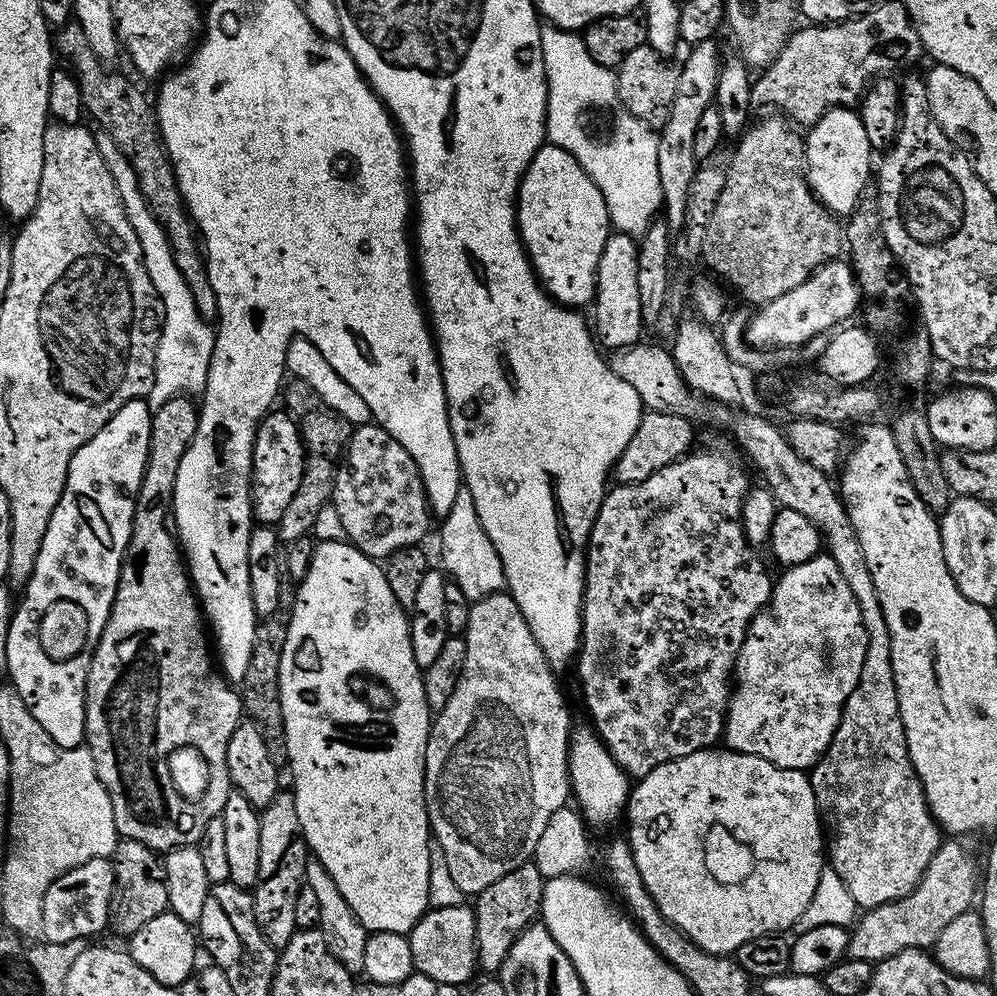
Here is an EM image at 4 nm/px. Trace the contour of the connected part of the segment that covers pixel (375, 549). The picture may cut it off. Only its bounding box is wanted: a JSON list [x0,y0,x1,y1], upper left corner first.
[330,422,430,562]

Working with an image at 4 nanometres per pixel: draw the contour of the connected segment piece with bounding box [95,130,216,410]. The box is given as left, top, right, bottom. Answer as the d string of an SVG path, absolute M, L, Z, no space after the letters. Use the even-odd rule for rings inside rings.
M97 131L95 138L98 150L118 186L118 194L124 203L126 218L130 218L130 226L134 226L134 234L138 234L146 274L150 274L150 282L154 282L154 290L160 298L160 304L164 307L164 322L160 325L160 337L156 347L154 386L146 397L148 407L155 410L162 406L162 402L175 396L203 393L208 381L208 367L216 338L209 321L205 320L194 306L192 291L186 284L186 278L182 278L182 270L178 270L178 262L174 262L170 242L162 226L154 218L138 186L138 176L134 174L134 166L130 166L126 154L122 154L114 138L110 138L107 132Z

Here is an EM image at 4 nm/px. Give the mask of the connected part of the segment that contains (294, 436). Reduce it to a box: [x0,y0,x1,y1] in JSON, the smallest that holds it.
[252,411,305,525]

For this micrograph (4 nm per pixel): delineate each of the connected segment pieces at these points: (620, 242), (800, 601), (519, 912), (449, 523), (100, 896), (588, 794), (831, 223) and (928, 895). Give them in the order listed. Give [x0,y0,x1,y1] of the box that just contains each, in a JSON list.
[[590,231,646,349],[722,554,866,772],[474,862,545,974],[440,487,505,601],[39,856,114,943],[568,726,630,825],[702,115,842,306],[846,839,978,962]]

